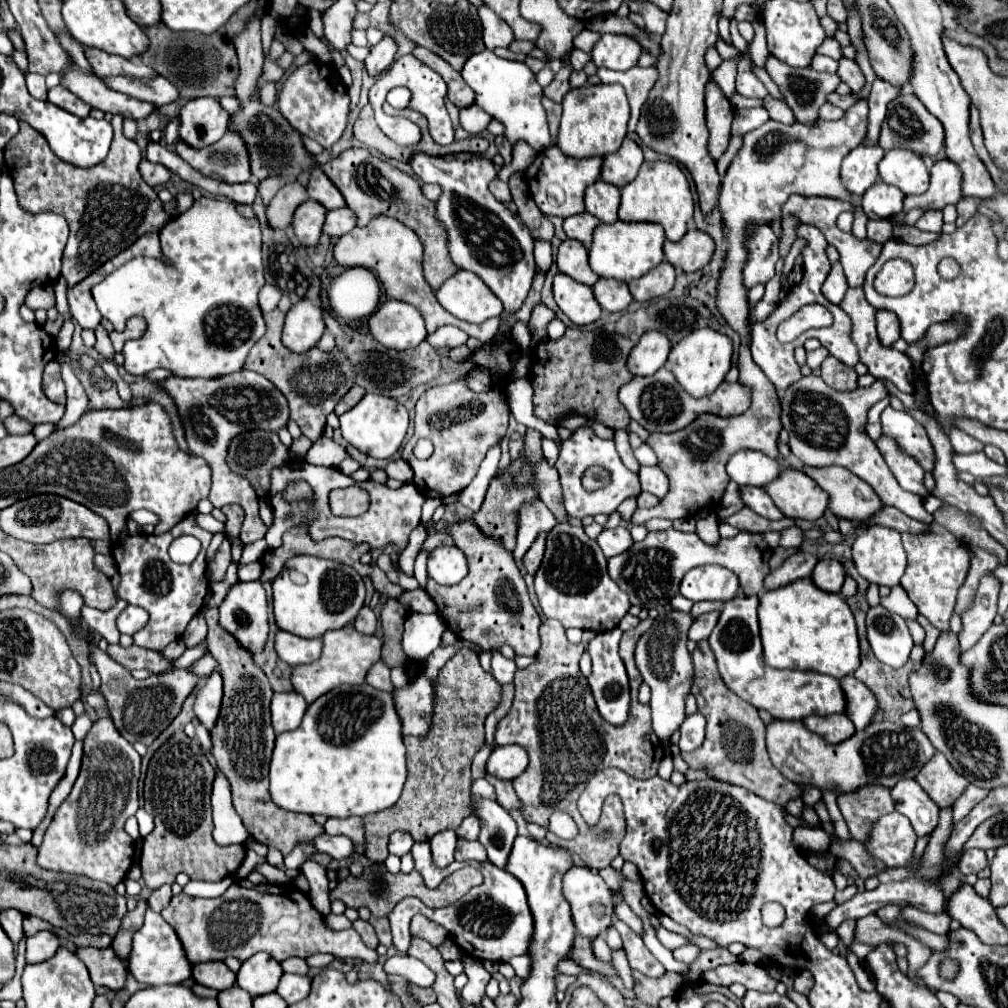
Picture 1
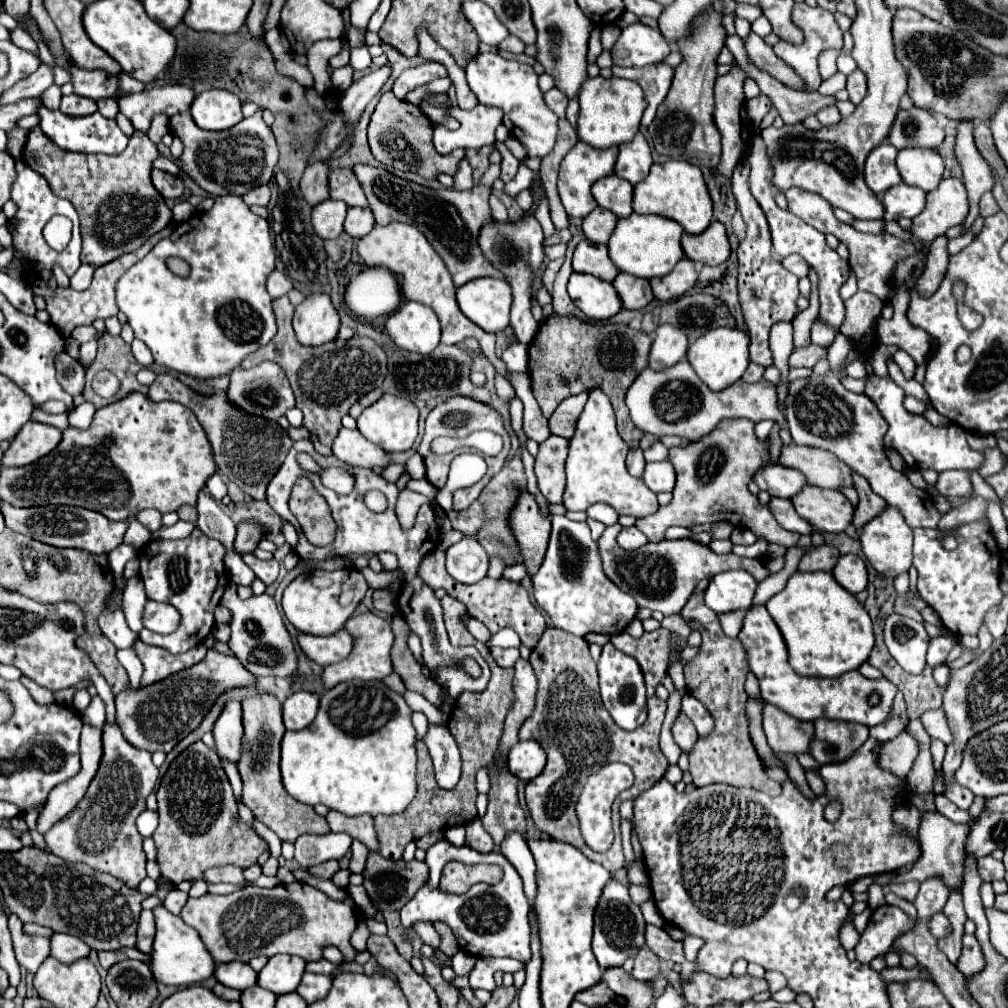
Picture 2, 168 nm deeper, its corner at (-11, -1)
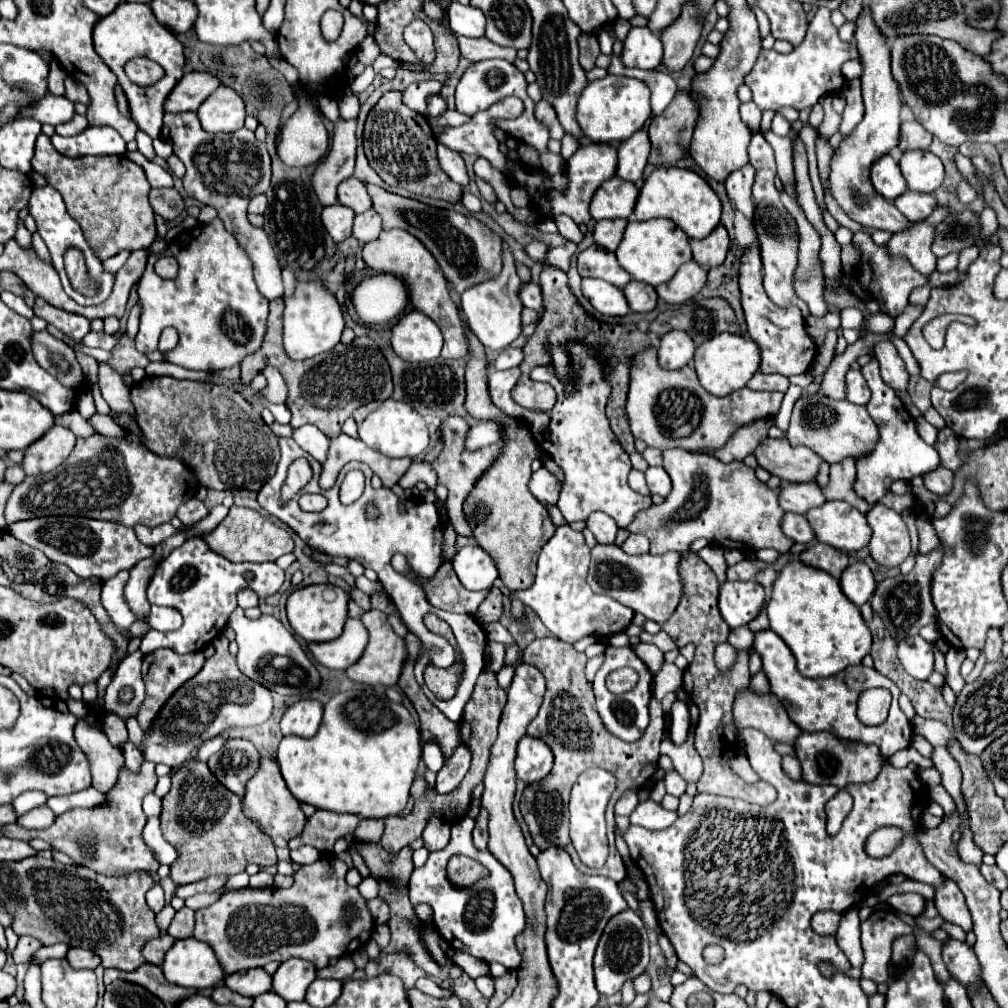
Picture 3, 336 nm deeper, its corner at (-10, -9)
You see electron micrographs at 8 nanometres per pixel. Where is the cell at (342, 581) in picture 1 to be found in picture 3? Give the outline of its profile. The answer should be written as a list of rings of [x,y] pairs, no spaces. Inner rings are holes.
[[[308,585],[294,591],[286,603],[288,621],[292,629],[304,637],[308,643],[312,641],[332,641],[342,635],[344,621],[348,617],[348,593],[334,585]]]

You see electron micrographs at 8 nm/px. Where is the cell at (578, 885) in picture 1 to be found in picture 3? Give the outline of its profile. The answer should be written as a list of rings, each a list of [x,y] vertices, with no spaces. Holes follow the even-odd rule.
[[[624,911],[622,915],[616,915],[606,925],[606,931],[602,933],[602,939],[598,943],[596,955],[594,955],[594,979],[596,989],[600,995],[614,995],[622,989],[622,985],[628,979],[638,977],[646,971],[648,965],[648,935],[642,919],[632,911]]]

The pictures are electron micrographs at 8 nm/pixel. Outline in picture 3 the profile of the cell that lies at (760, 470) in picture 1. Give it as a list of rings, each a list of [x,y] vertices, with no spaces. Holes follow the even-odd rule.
[[[784,483],[780,493],[780,507],[790,513],[808,513],[826,503],[822,491],[812,483]]]

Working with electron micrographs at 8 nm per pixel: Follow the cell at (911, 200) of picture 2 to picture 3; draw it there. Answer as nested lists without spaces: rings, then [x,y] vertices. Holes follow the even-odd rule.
[[[906,191],[904,195],[900,195],[894,205],[900,209],[900,213],[904,217],[908,217],[910,221],[918,223],[924,221],[926,217],[930,217],[930,213],[936,209],[936,197],[932,193],[914,193],[914,191]]]

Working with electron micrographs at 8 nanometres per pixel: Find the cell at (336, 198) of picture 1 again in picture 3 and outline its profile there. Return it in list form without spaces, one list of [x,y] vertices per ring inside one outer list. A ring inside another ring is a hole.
[[[350,177],[338,187],[338,203],[352,207],[356,213],[364,213],[372,207],[372,199],[366,191],[366,183]]]

